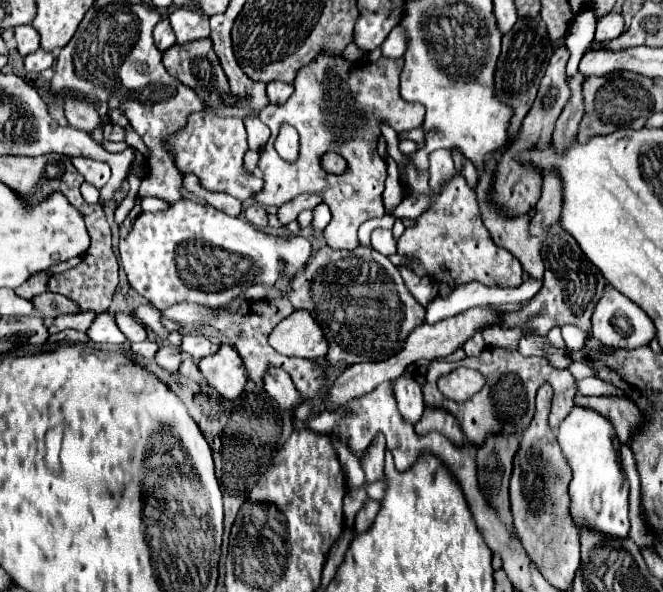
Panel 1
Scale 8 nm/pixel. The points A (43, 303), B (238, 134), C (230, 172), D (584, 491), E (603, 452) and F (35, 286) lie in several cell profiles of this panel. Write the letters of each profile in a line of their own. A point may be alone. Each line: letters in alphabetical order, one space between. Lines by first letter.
A
B C
D E
F

